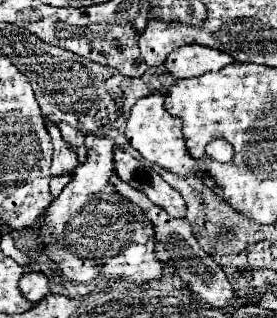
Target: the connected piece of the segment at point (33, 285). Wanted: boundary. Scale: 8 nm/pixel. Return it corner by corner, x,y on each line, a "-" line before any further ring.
28,272
20,280
20,290
30,302
40,302
44,296
50,294
48,278
42,272

